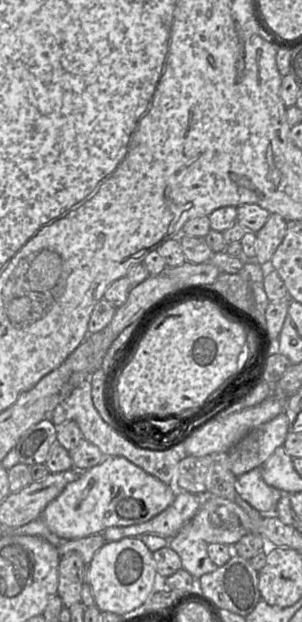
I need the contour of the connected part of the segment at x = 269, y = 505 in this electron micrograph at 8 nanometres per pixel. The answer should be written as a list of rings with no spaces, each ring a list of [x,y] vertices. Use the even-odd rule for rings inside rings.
[[[262,466],[238,476],[235,489],[244,501],[259,512],[275,512],[284,493],[264,482]]]

